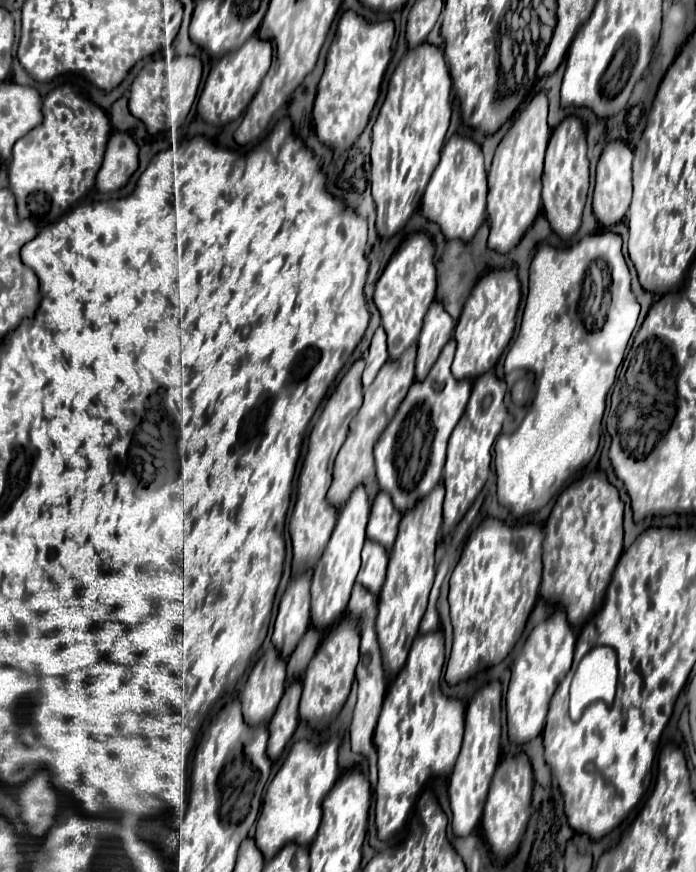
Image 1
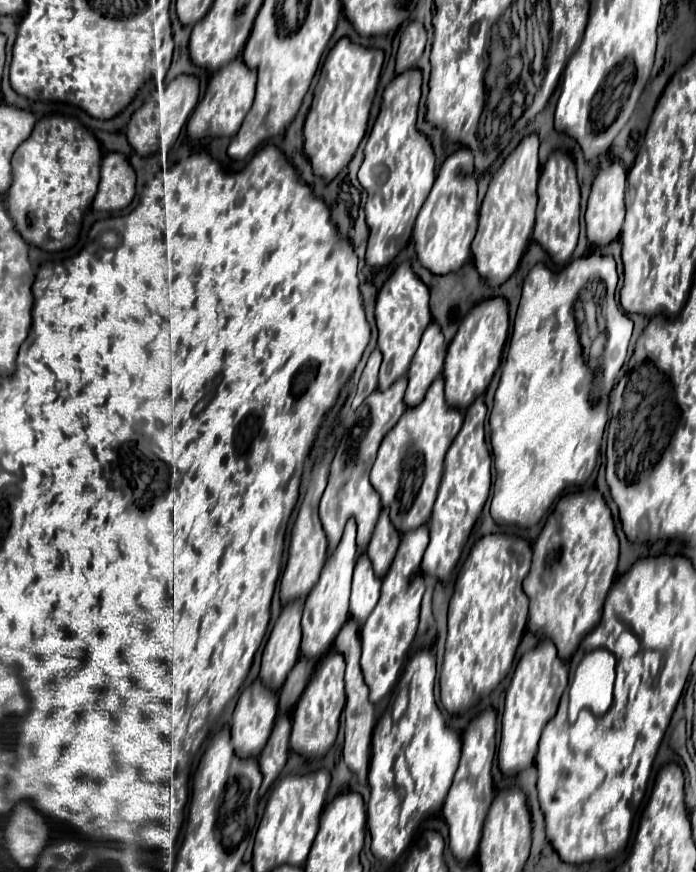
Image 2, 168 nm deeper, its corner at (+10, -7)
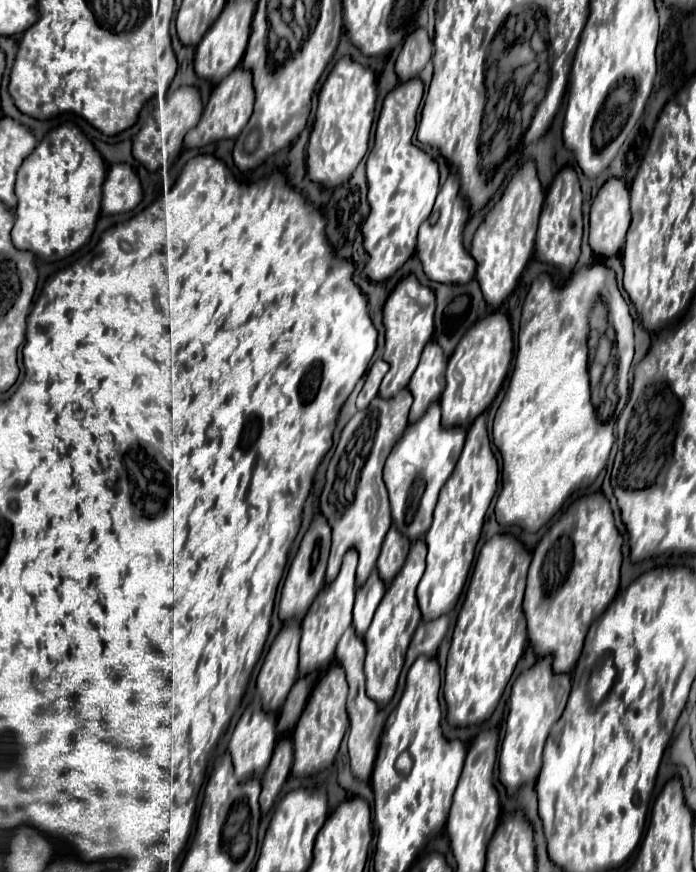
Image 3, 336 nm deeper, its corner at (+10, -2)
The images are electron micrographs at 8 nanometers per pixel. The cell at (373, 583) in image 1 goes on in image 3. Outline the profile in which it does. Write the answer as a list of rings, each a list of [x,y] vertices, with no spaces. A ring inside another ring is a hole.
[[[374,568],[368,576],[368,580],[356,590],[356,602],[354,602],[354,628],[358,632],[358,636],[366,634],[366,628],[370,626],[370,620],[384,596],[384,582],[378,576],[378,570]]]

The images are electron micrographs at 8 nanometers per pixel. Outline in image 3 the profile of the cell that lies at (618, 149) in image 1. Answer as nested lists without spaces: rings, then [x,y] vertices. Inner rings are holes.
[[[608,178],[590,208],[590,248],[596,256],[618,254],[631,222],[628,188],[620,178]]]

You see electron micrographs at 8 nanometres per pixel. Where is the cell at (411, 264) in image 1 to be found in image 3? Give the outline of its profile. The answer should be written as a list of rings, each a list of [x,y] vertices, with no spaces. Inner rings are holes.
[[[414,274],[402,278],[390,292],[384,304],[384,328],[386,328],[384,360],[390,364],[390,370],[382,380],[380,396],[392,398],[398,390],[408,386],[408,380],[418,366],[422,348],[432,338],[434,332],[434,292],[428,286],[422,286]]]

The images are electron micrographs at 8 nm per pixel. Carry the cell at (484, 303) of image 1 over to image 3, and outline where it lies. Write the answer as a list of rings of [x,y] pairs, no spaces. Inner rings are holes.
[[[494,310],[492,314],[476,320],[466,330],[446,368],[446,388],[440,396],[444,426],[468,428],[474,422],[474,416],[490,406],[508,374],[512,348],[512,328],[502,310]]]

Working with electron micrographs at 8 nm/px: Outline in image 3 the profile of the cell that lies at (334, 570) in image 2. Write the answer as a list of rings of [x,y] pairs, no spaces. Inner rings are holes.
[[[352,548],[344,554],[340,572],[332,584],[326,584],[316,600],[312,602],[304,622],[302,622],[302,642],[300,642],[300,674],[310,674],[314,670],[322,672],[334,662],[334,650],[342,632],[352,624],[352,604],[356,592],[356,564],[358,552]]]

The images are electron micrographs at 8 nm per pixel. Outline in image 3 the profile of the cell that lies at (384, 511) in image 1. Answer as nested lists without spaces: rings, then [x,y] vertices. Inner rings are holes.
[[[390,526],[390,530],[388,530],[384,542],[382,542],[378,562],[376,562],[378,572],[380,572],[386,586],[390,584],[390,580],[402,568],[402,564],[406,560],[406,554],[408,554],[408,548],[410,548],[410,540],[406,536],[402,536],[394,526]]]

